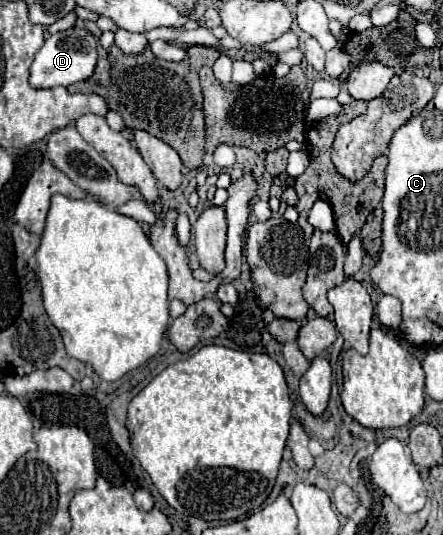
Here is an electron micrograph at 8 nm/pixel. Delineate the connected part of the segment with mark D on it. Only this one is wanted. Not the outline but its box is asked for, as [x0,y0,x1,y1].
[31,27,97,89]

